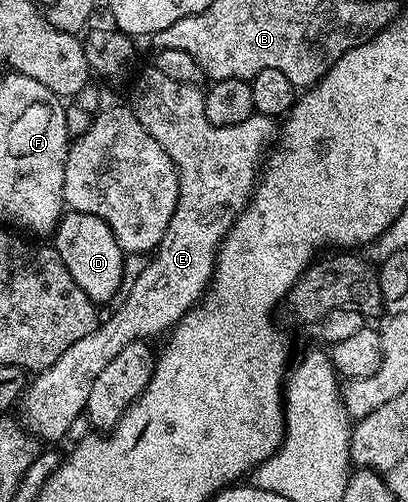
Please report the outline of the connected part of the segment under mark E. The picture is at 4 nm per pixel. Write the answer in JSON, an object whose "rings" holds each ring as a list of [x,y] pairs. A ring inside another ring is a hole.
{"rings":[[[148,69],[137,77],[128,103],[139,123],[171,157],[179,175],[178,203],[162,241],[151,254],[146,269],[138,275],[134,285],[127,288],[116,311],[105,322],[103,320],[97,324],[89,335],[82,337],[82,341],[74,341],[74,345],[70,345],[70,349],[66,349],[66,353],[62,353],[62,357],[54,361],[54,365],[50,365],[45,371],[35,372],[33,379],[36,380],[29,387],[23,388],[18,400],[19,422],[27,428],[33,439],[45,439],[48,445],[56,445],[52,443],[58,442],[75,425],[76,418],[85,414],[90,389],[94,386],[94,377],[98,377],[98,373],[106,369],[113,357],[136,339],[150,339],[150,336],[160,332],[163,334],[174,327],[181,317],[200,301],[215,271],[220,243],[255,190],[258,168],[264,157],[262,151],[271,140],[275,140],[278,133],[277,124],[275,127],[275,120],[271,116],[255,113],[241,124],[214,125],[206,117],[204,94],[195,84],[174,81],[171,77],[166,77],[166,73],[158,73],[154,69]]]}

